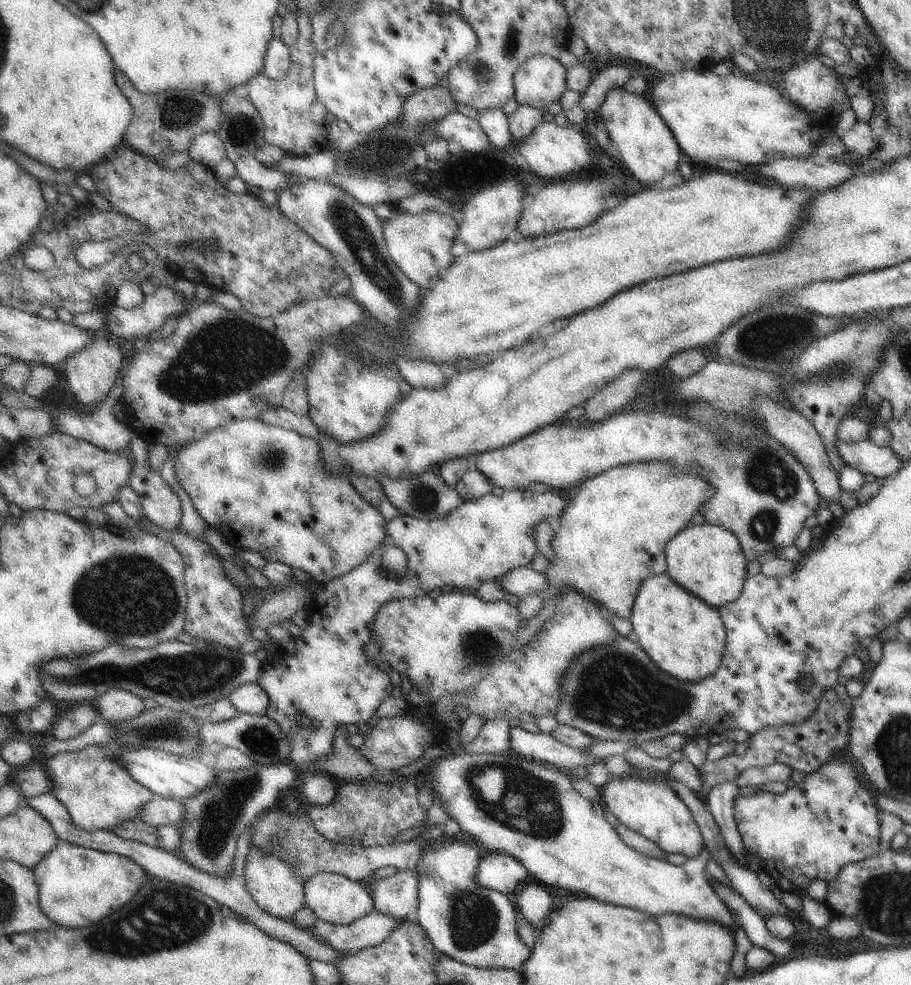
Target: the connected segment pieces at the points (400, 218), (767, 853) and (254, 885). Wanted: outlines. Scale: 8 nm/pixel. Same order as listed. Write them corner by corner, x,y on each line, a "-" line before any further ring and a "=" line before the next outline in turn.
394,206
393,212
394,217
391,220
381,220
388,252
398,268
417,284
422,292
430,290
440,280
440,272
454,266
456,258
459,257
452,254
458,234
458,221
450,214
438,214
429,210
403,214
399,206
=
838,752
828,764
807,773
801,783
787,789
784,794
762,790
756,794
738,794
734,798
734,820
746,850
762,860
761,870
775,879
776,885
783,892
803,895
814,880
820,879
830,884
848,862
858,862
878,855
880,808
866,786
862,786
856,778
854,770
857,767
847,752
=
256,848
248,850
246,865
244,866
244,884
248,894
254,898
266,914
270,914
278,920
292,921
296,912
305,907
304,882
300,882
300,876
296,874
294,866
288,866
279,855
264,854

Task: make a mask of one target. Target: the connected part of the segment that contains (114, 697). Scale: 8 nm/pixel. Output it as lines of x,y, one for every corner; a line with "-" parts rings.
116,689
98,699
100,717
112,722
124,722
140,716
145,710
143,698
133,692

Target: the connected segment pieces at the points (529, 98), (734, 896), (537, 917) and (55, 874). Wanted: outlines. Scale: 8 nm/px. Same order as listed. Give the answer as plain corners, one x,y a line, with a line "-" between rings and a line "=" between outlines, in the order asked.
546,54
531,56
514,73
515,99
520,105
547,110
568,90
566,75
567,68
559,59
=
718,881
714,884
713,889
718,898
729,907
729,910
732,910
738,916
742,930
746,932
746,936
748,936
753,946
764,948
768,952
774,952
774,956
780,962
787,960
792,952
793,944
789,940
782,940
781,938
772,936
770,930
766,928
764,918
742,898
742,895
738,891
734,892
726,884
=
536,883
528,884
528,887
518,894
518,918
520,922
530,923
535,930
542,930
553,919
553,897
544,886
=
60,841
33,870
44,916
66,929
88,928
124,908
148,882
146,870
131,858

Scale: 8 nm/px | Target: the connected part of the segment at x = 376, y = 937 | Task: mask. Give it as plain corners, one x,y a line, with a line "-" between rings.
372,909
364,918
348,926
338,926
317,919
308,934
341,953
356,953
363,948
382,944
404,920

